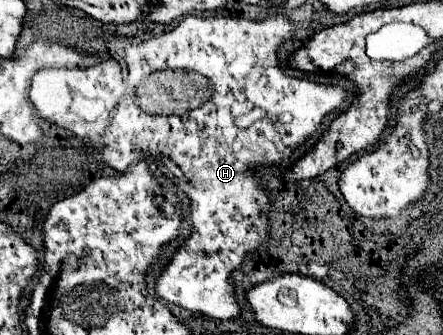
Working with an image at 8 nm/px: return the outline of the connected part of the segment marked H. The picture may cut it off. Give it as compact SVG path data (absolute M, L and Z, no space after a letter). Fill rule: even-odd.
M184 17L172 31L132 45L116 57L88 69L42 69L32 77L30 101L42 119L64 127L78 139L90 143L102 153L108 167L116 171L136 165L138 157L150 157L158 171L190 197L192 233L154 281L156 297L166 303L214 319L234 319L238 315L230 273L242 265L248 253L260 249L268 235L266 211L270 207L270 197L260 189L252 169L288 157L292 149L302 143L302 135L312 135L322 119L344 101L344 89L340 87L292 79L282 73L276 49L286 39L292 39L292 35L294 25L286 17L270 17L260 23L242 17ZM158 69L194 69L194 73L202 73L202 77L208 77L208 97L192 113L178 113L178 117L154 117L154 113L146 113L146 109L138 105L138 85L142 85L150 73L158 73ZM254 107L260 107L266 113L290 113L292 121L288 125L258 121L246 129L232 127L236 117L250 113Z

